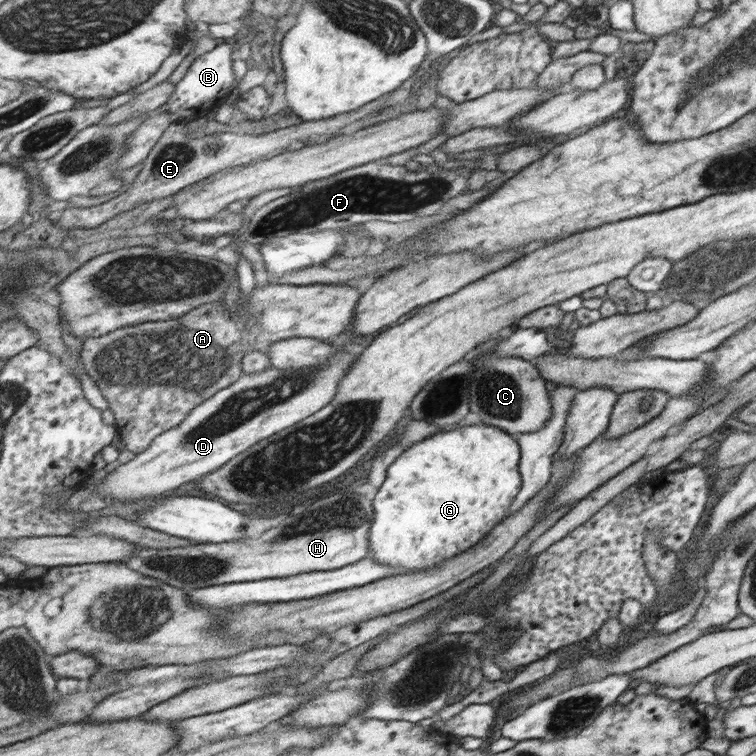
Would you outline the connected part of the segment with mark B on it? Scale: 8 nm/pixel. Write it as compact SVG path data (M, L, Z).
M217 41L215 47L201 52L191 65L187 68L184 76L175 83L175 92L172 93L169 99L169 109L172 114L177 118L197 118L195 114L205 114L203 106L205 102L213 102L223 98L229 92L229 86L233 84L233 70L231 70L231 49L227 46L227 42Z

